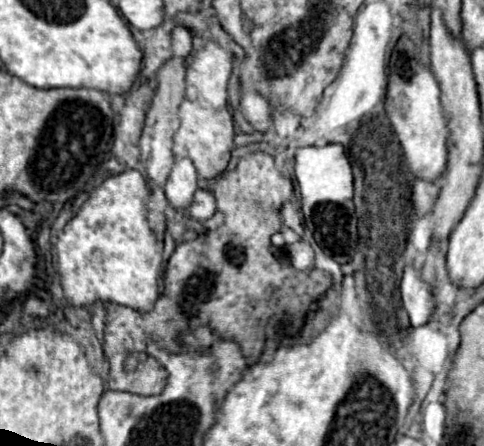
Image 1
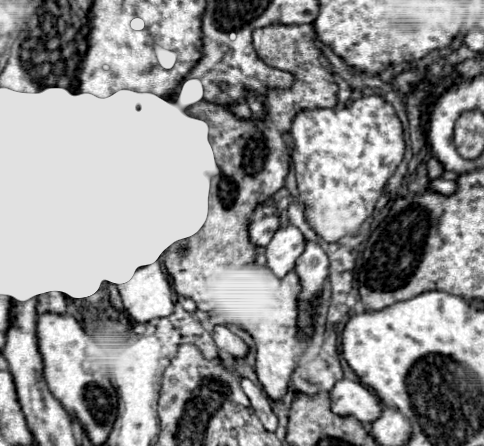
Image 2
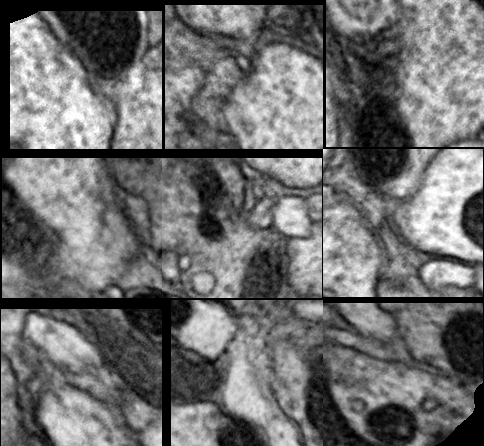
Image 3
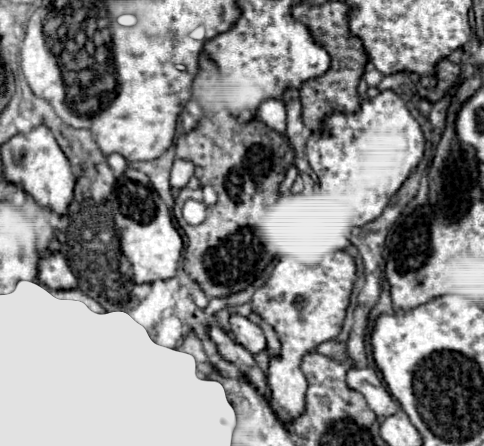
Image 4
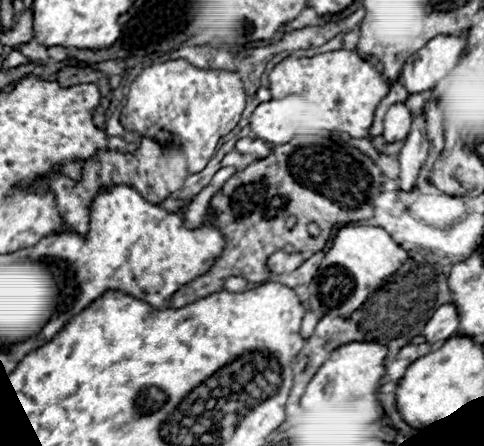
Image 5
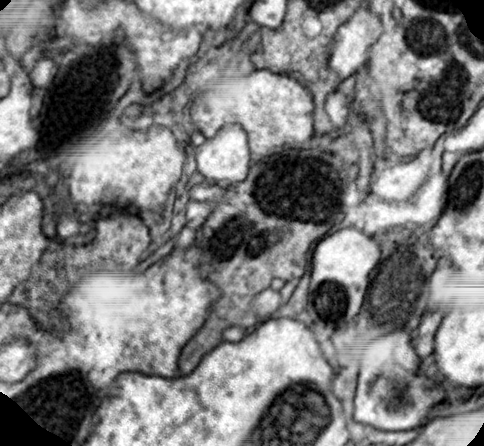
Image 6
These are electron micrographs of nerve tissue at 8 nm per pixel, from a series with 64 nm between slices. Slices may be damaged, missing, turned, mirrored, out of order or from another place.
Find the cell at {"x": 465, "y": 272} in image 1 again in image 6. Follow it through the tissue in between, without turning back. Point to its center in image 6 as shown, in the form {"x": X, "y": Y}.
{"x": 479, "y": 333}

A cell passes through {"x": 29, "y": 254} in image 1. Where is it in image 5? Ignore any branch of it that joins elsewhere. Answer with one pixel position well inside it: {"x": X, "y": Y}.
{"x": 84, "y": 16}

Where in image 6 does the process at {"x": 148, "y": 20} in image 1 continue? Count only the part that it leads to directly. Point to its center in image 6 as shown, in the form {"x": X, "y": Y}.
{"x": 268, "y": 9}

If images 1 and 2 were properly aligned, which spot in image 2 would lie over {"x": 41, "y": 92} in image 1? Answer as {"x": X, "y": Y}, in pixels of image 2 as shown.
{"x": 429, "y": 287}

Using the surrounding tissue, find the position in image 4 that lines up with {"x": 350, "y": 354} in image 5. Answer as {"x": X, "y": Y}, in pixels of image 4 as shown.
{"x": 68, "y": 189}

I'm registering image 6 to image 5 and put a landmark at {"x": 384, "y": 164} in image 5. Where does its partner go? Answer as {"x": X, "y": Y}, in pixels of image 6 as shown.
{"x": 339, "y": 160}

